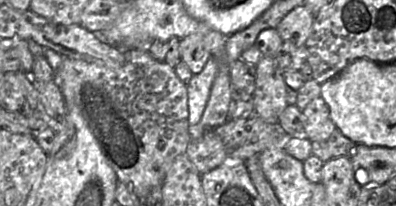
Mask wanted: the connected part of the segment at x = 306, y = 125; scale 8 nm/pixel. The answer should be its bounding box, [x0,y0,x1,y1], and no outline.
[302,96,337,142]

